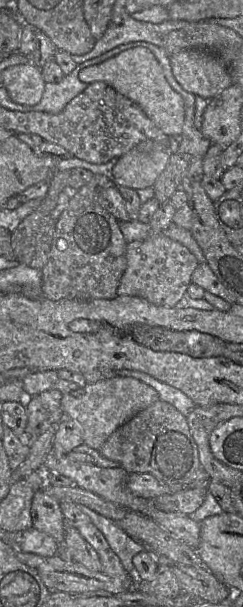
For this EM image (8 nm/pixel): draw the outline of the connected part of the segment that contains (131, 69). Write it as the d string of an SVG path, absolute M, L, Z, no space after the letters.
M134 47L108 60L89 66L78 74L80 81L91 84L104 82L137 104L152 123L167 136L180 136L185 119L184 100L167 82L154 54L145 47Z

